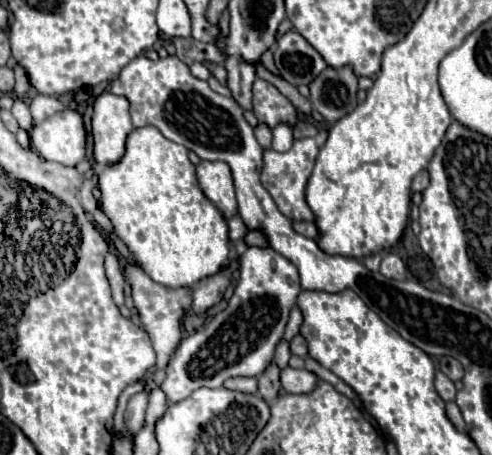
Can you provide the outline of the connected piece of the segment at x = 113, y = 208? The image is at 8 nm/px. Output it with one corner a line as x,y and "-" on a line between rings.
147,125
135,129
127,137
127,151
117,165
107,165
99,173
101,207
111,219
117,237
129,247
135,263
157,283
169,289
191,289
197,281
213,277
231,265
229,227
223,213
205,197
197,183
195,165
187,157
187,149
165,139
159,129

